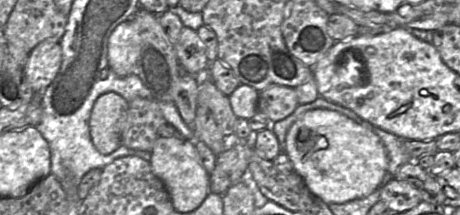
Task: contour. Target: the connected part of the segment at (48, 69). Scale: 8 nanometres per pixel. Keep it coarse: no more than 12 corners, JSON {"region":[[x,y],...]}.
{"region":[[45,40],[30,52],[24,72],[35,93],[54,81],[60,42]]}

